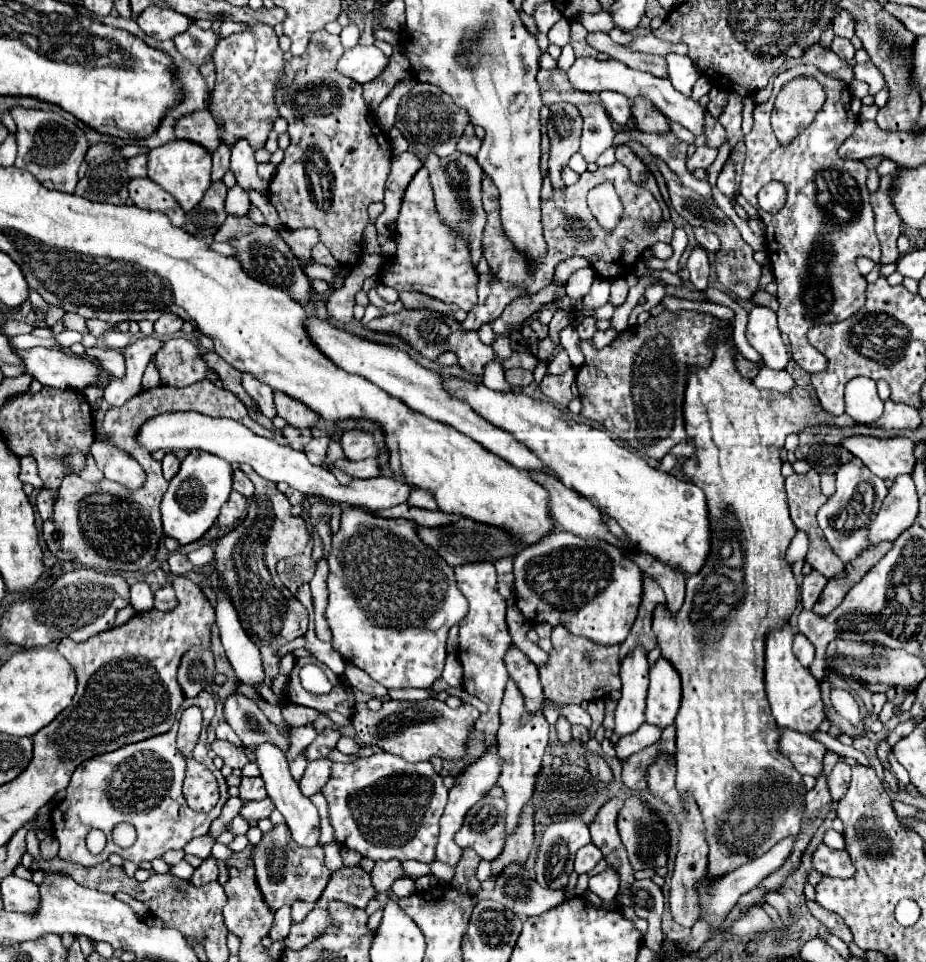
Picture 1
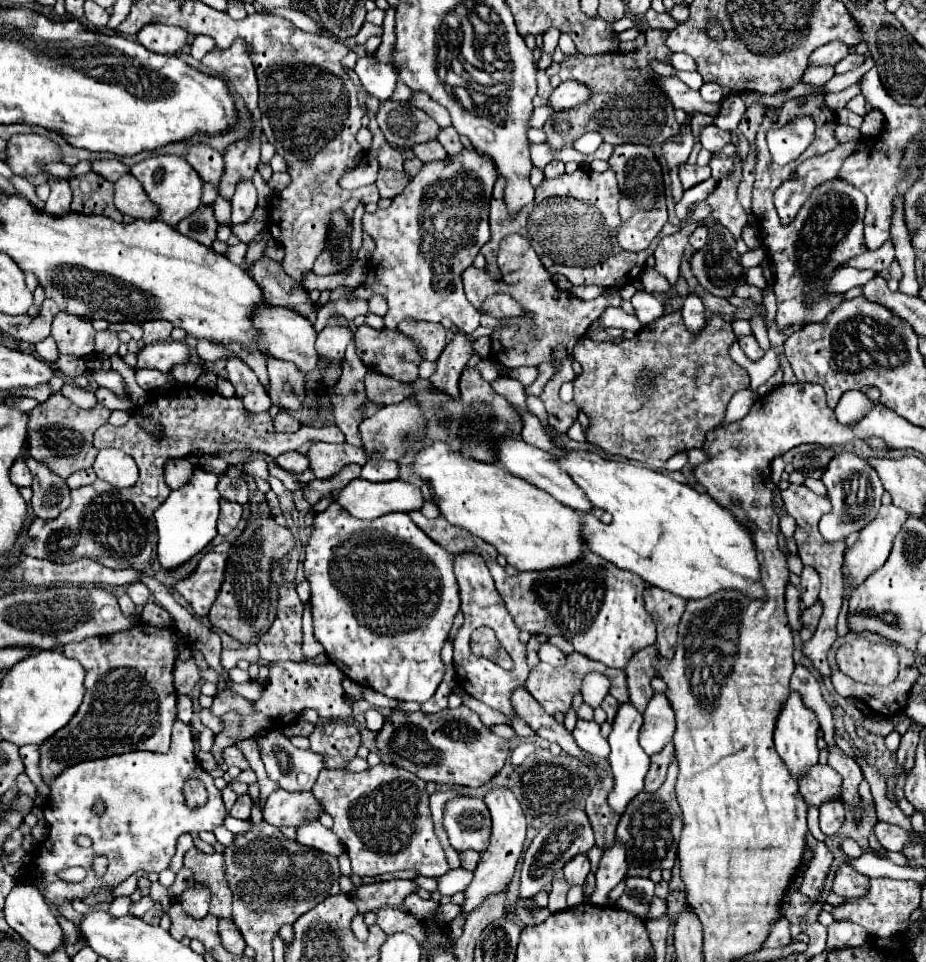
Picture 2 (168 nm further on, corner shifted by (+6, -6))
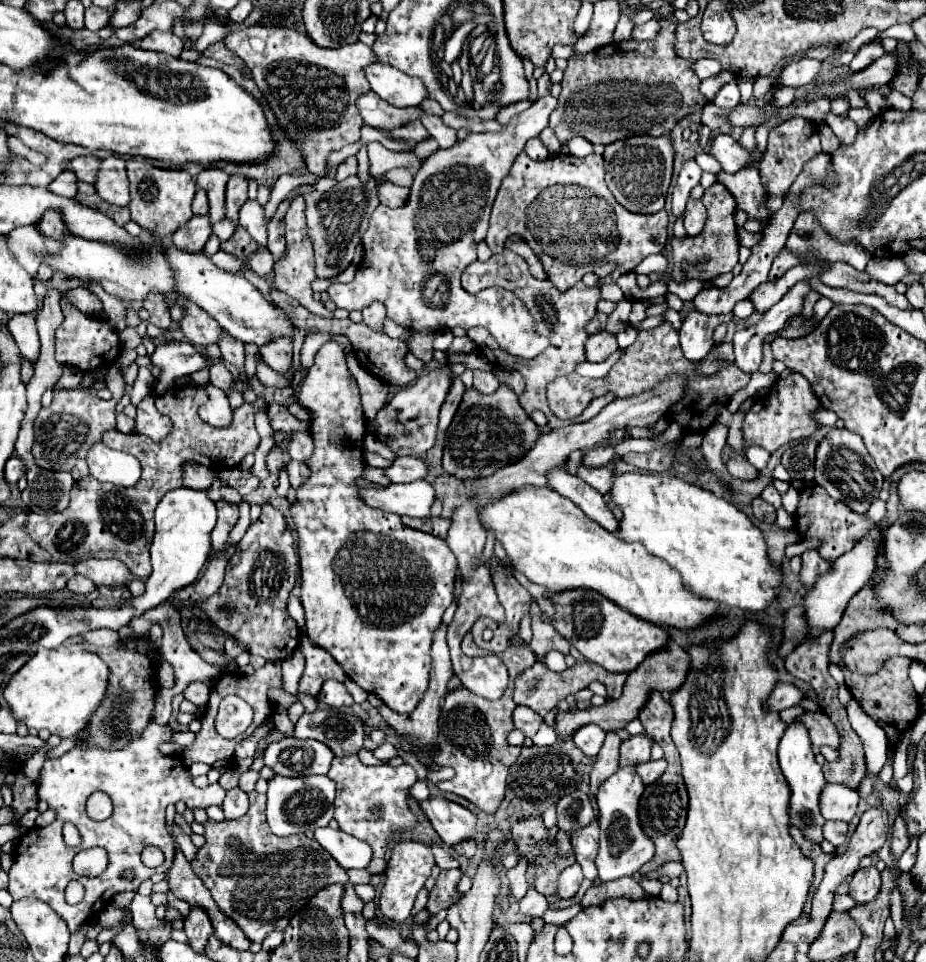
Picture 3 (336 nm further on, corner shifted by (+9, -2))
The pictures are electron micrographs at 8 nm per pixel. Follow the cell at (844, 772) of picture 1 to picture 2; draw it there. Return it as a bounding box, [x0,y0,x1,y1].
[820,801,846,837]

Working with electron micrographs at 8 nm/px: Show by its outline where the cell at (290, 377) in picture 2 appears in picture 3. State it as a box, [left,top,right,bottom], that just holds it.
[261,339,291,373]

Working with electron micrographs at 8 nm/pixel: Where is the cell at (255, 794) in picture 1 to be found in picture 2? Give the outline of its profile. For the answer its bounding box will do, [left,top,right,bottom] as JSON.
[230,795,252,819]

